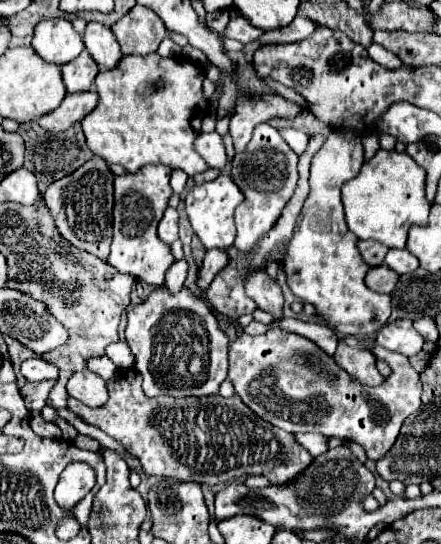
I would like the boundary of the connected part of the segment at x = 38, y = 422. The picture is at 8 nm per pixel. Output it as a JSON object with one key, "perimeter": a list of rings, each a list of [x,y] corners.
{"perimeter":[[[42,414],[30,418],[30,428],[32,428],[38,436],[42,436],[42,438],[54,438],[54,440],[60,440],[60,438],[62,438],[60,428],[58,428],[56,424],[52,424],[52,422],[46,422],[46,420],[42,418]]]}

